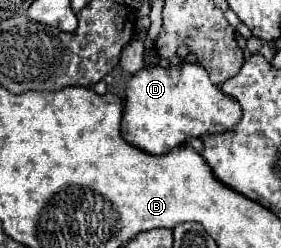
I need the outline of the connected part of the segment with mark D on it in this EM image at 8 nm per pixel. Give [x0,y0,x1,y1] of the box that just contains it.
[121,63,241,155]

